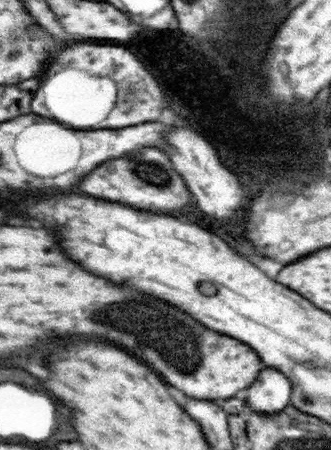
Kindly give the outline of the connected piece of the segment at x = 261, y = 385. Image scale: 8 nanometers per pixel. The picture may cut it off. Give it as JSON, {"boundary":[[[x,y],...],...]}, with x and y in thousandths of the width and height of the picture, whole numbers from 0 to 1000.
{"boundary":[[[792,820],[779,847],[743,864],[749,869],[749,904],[758,913],[792,920],[822,920],[852,913],[876,900],[882,882],[882,856],[858,829],[840,829],[840,820]]]}

